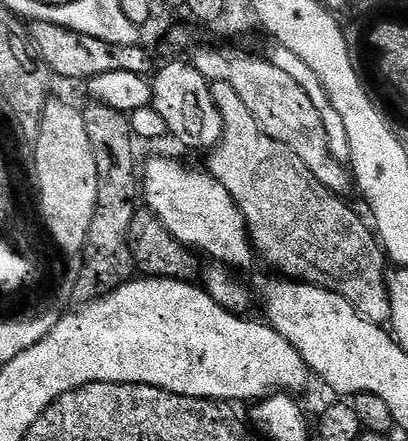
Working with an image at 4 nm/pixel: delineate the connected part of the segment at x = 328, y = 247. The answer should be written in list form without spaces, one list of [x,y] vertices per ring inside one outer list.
[[[215,81],[211,88],[225,131],[208,154],[207,172],[220,185],[227,187],[231,199],[235,199],[260,260],[262,257],[273,268],[270,270],[286,279],[318,285],[321,289],[343,295],[343,299],[347,299],[347,303],[356,307],[368,321],[384,326],[391,315],[387,268],[385,269],[387,254],[379,244],[374,230],[367,221],[365,226],[364,219],[345,202],[348,200],[344,196],[327,191],[327,187],[323,187],[323,183],[319,183],[319,179],[307,171],[307,163],[303,163],[295,151],[271,139],[261,130],[251,111],[247,111],[247,103],[239,99],[231,83]]]

